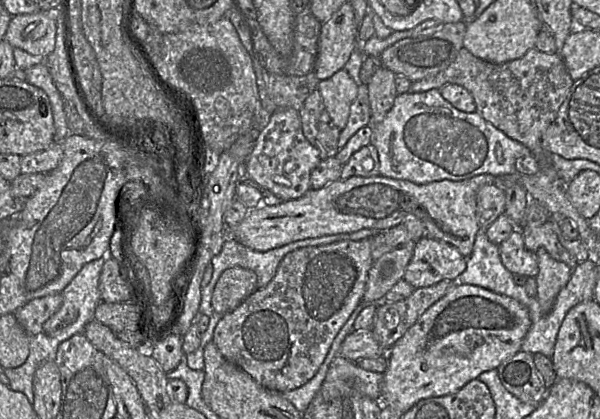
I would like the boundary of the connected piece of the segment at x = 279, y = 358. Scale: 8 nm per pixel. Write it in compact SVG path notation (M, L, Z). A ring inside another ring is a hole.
M371 236L358 241L342 240L326 245L303 247L288 253L280 262L274 278L264 288L254 291L234 311L223 315L222 319L218 322L213 333L212 341L216 344L220 353L226 360L244 370L259 385L271 392L286 392L304 385L316 374L325 360L335 336L362 301L368 271L372 263L372 242L373 238Z

